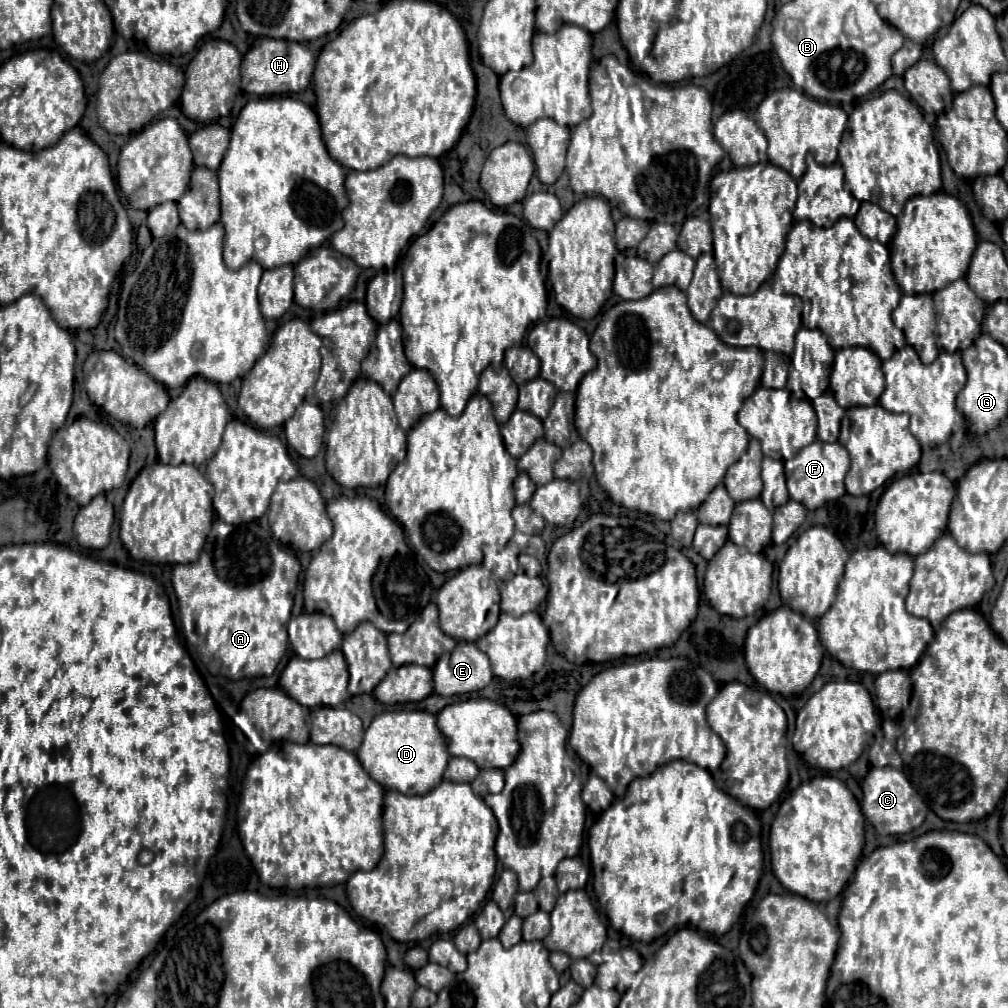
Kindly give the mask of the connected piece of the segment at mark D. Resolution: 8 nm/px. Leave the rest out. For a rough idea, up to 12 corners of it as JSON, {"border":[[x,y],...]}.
{"border":[[383,712],[357,758],[383,788],[427,794],[449,762],[429,712]]}

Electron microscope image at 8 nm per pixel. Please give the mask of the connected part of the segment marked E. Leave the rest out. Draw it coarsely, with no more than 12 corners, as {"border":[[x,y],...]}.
{"border":[[459,642],[433,666],[441,696],[483,690],[491,664]]}

